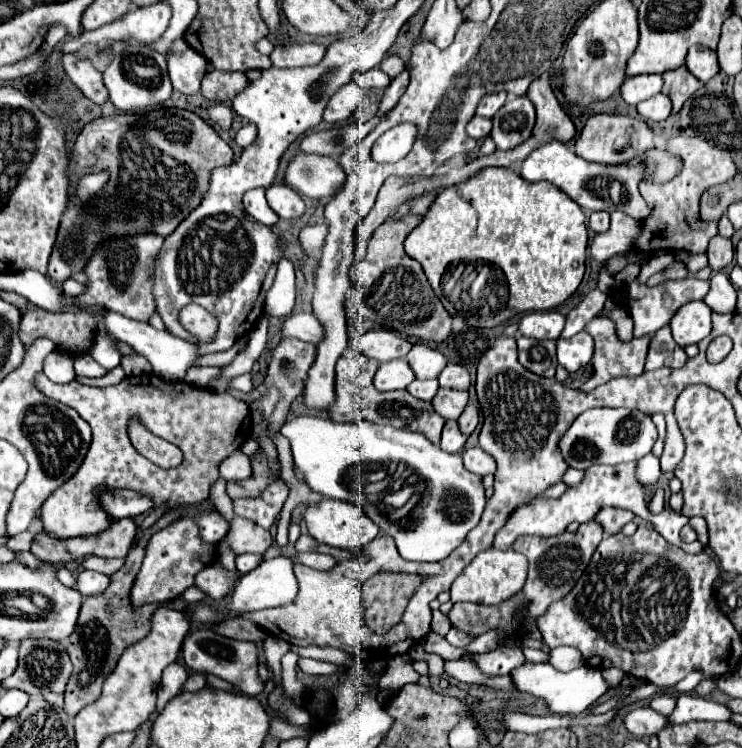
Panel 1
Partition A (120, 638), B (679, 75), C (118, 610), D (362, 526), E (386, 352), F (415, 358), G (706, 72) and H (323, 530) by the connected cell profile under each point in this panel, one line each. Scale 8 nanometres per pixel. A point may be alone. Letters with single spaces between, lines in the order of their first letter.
A C
B
D H
E
F
G

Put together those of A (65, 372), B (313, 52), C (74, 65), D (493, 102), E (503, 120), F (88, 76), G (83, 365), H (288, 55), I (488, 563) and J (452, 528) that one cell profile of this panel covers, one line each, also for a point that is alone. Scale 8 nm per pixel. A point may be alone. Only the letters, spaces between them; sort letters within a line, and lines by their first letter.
A
B H
C F
D
E
G
I
J

